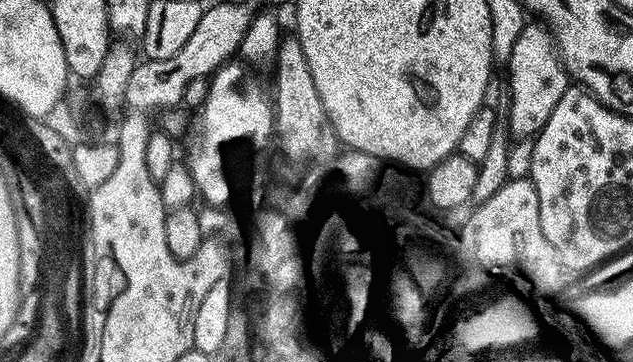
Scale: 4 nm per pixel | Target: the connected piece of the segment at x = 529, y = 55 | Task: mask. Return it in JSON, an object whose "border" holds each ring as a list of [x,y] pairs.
{"border":[[[528,21],[522,26],[520,37],[516,37],[516,45],[512,45],[512,53],[508,60],[510,66],[510,123],[508,130],[511,136],[518,139],[529,139],[538,134],[538,130],[552,117],[552,109],[560,97],[572,86],[572,80],[566,74],[566,67],[562,64],[562,58],[558,55],[558,44],[554,41],[554,34],[549,27],[541,21]]]}

